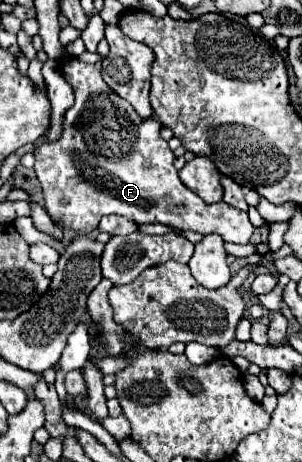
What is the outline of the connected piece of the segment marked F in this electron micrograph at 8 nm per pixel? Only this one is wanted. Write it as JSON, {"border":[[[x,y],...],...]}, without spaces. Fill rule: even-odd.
{"border":[[[66,57],[60,61],[62,77],[74,87],[74,105],[64,113],[62,135],[56,141],[42,143],[36,147],[36,175],[42,185],[44,205],[52,221],[62,229],[74,231],[76,235],[92,235],[102,215],[122,215],[140,223],[162,223],[168,227],[178,227],[184,231],[198,233],[218,233],[224,241],[230,243],[248,243],[254,231],[254,225],[248,219],[246,211],[240,211],[224,201],[208,205],[196,193],[192,193],[178,179],[174,169],[174,153],[168,149],[168,143],[160,137],[160,123],[150,119],[140,119],[128,101],[118,97],[102,79],[100,65],[82,63],[78,57]]]}

